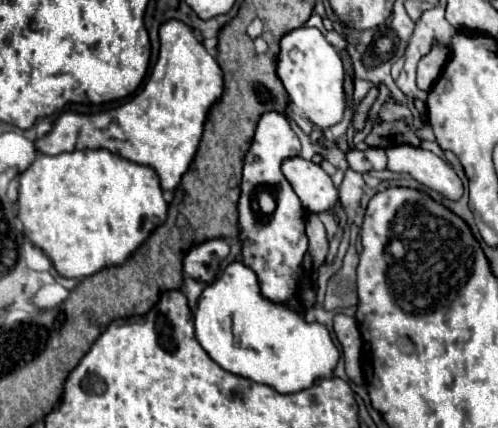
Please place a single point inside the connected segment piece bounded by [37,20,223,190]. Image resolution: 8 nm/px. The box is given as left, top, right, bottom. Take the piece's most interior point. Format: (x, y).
(161, 127)

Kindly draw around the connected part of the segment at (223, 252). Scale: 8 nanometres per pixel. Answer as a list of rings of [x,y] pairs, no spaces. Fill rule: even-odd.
[[[223,238],[195,246],[183,260],[185,274],[201,282],[211,282],[219,272],[219,264],[227,258],[227,254],[229,254],[229,244]]]

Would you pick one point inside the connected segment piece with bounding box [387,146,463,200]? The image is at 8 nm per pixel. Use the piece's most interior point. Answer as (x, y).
(428, 169)

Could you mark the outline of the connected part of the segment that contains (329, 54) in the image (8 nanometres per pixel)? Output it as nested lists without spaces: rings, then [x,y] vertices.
[[[297,28],[281,40],[281,52],[277,62],[277,74],[295,106],[319,128],[329,128],[341,122],[345,114],[345,70],[339,52],[325,40],[317,28]]]

